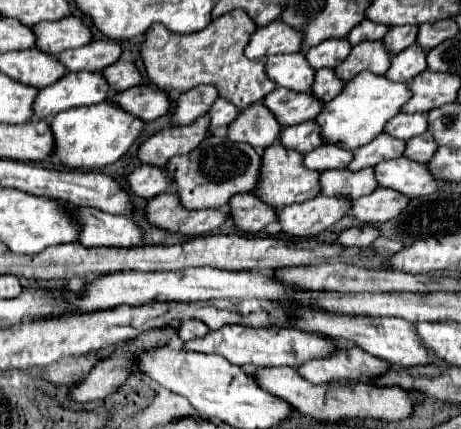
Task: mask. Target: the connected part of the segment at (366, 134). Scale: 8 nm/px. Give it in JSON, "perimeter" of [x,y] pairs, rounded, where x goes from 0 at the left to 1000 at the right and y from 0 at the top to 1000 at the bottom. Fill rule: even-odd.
{"perimeter":[[[779,170],[748,198],[740,221],[705,240],[701,259],[683,282],[696,296],[696,315],[705,333],[722,333],[722,338],[735,333],[740,343],[766,352],[779,347],[779,338],[796,338],[818,315],[826,315],[839,282],[857,273],[887,231],[892,231],[892,207],[883,207],[883,193],[844,189],[835,175]]]}

